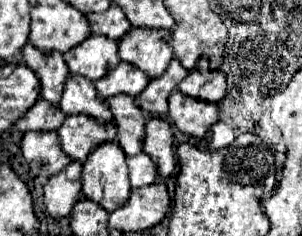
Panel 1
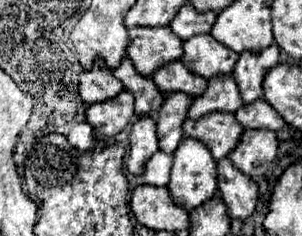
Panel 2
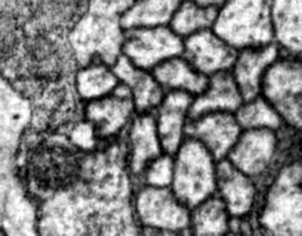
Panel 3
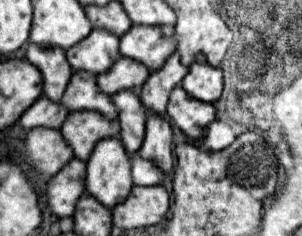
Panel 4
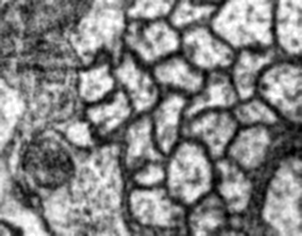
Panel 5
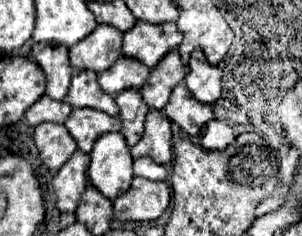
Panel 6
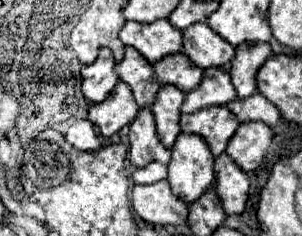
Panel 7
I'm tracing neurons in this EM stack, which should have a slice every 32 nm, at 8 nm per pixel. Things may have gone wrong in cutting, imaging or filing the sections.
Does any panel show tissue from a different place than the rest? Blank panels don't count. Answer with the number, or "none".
none

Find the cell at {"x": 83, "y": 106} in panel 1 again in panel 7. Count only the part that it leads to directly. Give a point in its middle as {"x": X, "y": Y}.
{"x": 216, "y": 89}

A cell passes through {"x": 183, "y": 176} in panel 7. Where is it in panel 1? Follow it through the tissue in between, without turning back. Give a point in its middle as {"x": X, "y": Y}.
{"x": 106, "y": 180}

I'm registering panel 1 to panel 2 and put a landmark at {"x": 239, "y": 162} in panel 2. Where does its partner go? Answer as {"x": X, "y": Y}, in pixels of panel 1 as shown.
{"x": 61, "y": 163}

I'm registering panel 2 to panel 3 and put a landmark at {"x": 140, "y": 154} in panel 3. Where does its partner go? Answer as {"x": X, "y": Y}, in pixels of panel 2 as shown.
{"x": 138, "y": 153}

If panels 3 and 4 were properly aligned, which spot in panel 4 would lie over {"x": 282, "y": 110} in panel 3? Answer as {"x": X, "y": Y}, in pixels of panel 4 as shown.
{"x": 19, "y": 111}

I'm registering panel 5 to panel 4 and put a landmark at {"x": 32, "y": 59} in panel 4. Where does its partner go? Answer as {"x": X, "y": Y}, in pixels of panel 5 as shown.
{"x": 270, "y": 63}

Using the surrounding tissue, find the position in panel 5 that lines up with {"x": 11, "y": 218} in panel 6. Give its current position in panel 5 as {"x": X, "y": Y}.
{"x": 293, "y": 217}

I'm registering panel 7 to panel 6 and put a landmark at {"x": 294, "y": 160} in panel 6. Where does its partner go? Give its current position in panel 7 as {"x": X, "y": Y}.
{"x": 5, "y": 157}

